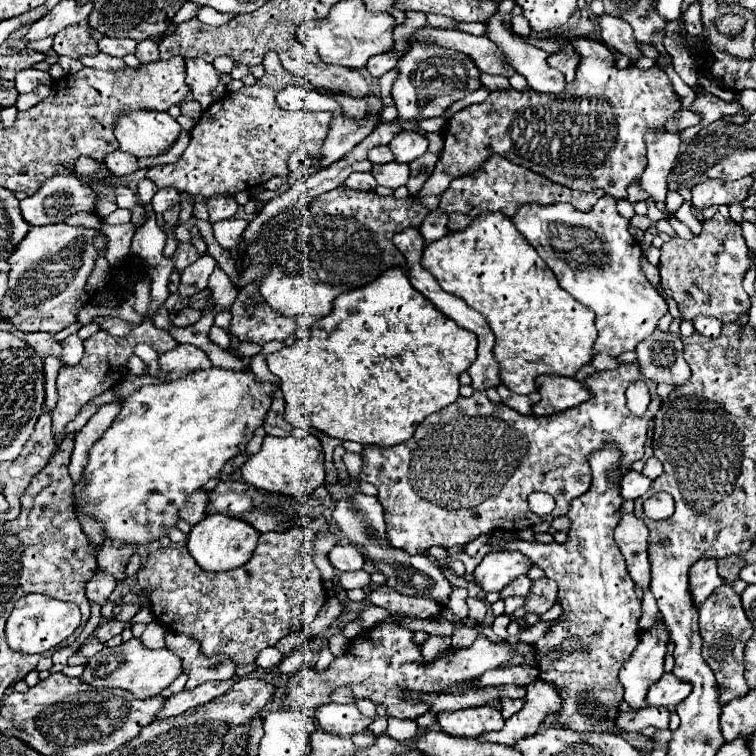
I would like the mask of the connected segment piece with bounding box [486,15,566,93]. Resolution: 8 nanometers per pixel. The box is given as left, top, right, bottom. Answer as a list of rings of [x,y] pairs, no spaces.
[[[500,15],[490,17],[488,21],[488,39],[492,39],[508,57],[508,63],[526,77],[528,85],[540,93],[562,93],[566,89],[566,81],[558,69],[546,65],[548,53],[524,43],[516,35],[512,35],[510,23],[504,23]]]

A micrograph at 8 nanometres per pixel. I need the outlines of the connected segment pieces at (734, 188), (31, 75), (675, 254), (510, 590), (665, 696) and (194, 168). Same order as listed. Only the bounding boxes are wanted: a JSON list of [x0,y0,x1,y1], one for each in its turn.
[[692,177,754,209],[16,69,54,93],[660,213,754,323],[502,577,532,599],[646,673,690,707],[146,51,332,197]]

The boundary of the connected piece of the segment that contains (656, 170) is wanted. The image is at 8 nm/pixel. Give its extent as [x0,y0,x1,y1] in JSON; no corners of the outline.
[640,133,680,203]

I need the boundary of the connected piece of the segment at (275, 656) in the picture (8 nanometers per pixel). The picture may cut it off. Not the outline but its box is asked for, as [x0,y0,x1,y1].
[258,647,282,667]

